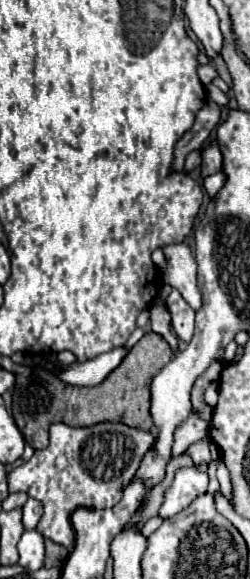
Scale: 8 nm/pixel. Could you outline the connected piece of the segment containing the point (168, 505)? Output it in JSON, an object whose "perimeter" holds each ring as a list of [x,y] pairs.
{"perimeter":[[[194,467],[188,469],[180,469],[174,477],[172,487],[168,489],[164,503],[160,507],[160,517],[172,517],[176,513],[180,513],[182,509],[186,509],[192,499],[200,493],[206,493],[208,489],[208,475],[196,471]]]}

